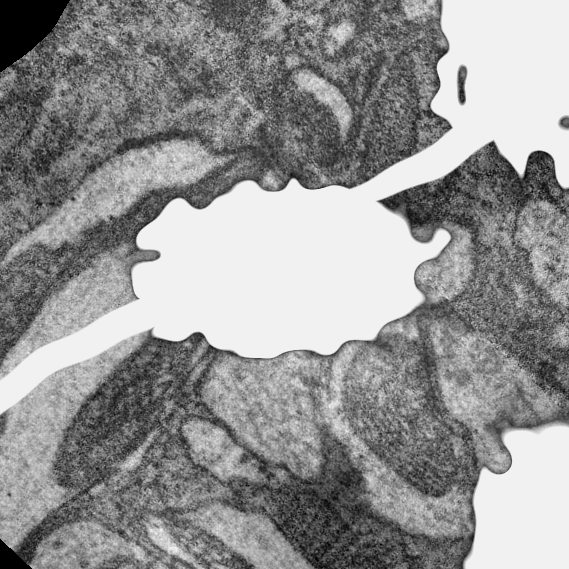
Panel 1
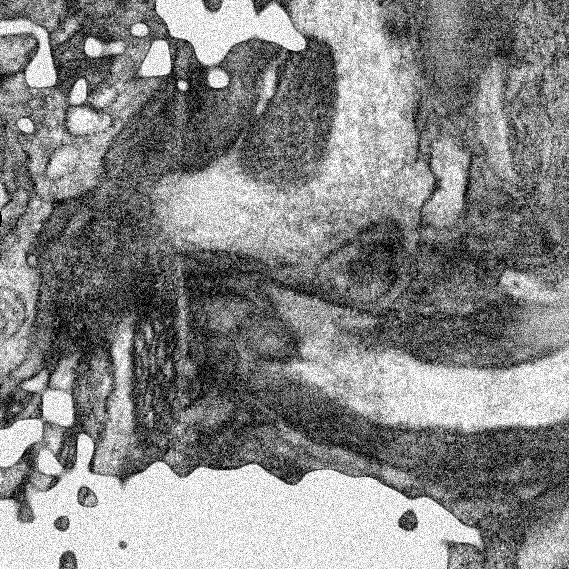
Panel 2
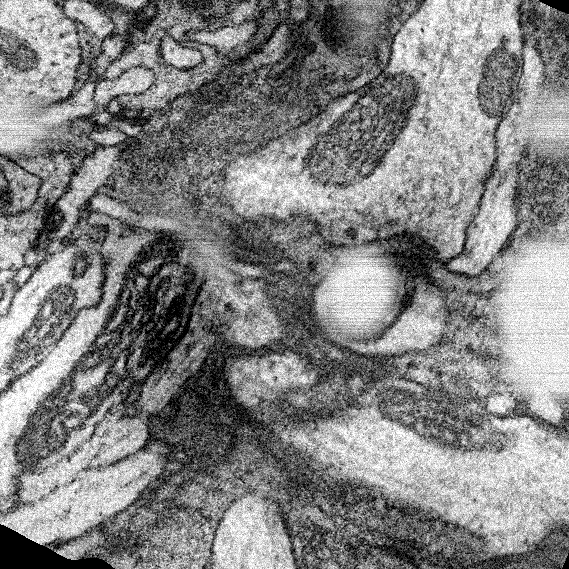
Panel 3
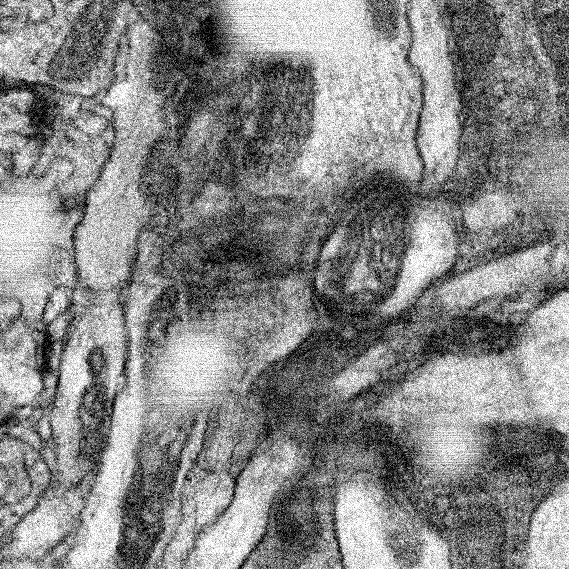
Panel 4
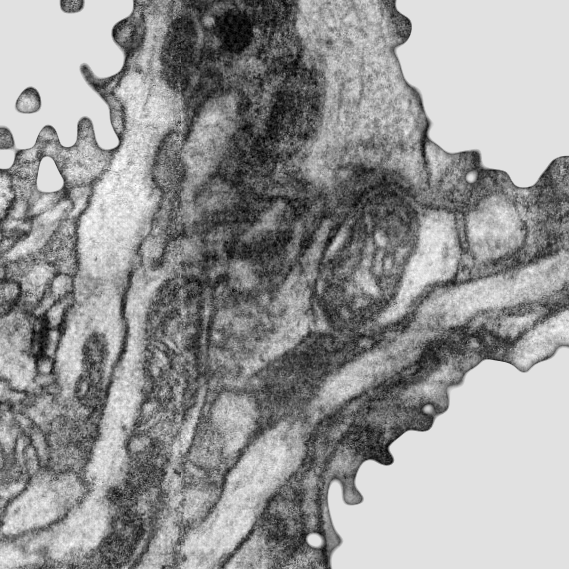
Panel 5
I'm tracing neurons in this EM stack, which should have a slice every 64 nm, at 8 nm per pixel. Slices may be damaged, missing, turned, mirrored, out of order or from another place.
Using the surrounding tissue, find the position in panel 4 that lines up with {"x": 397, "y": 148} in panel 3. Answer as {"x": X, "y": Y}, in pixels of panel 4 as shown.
{"x": 322, "y": 112}

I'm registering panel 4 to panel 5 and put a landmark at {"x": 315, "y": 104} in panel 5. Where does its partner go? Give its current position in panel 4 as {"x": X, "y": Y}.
{"x": 305, "y": 103}

